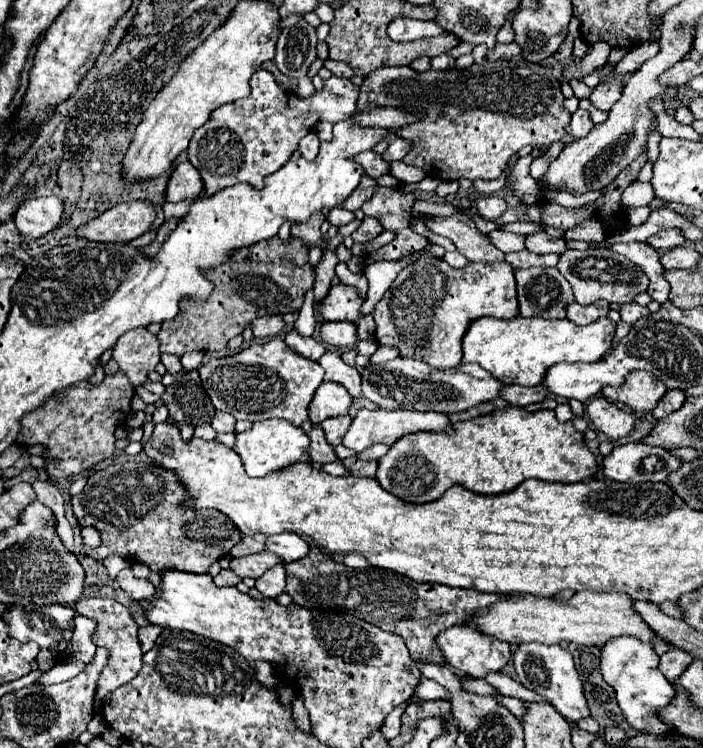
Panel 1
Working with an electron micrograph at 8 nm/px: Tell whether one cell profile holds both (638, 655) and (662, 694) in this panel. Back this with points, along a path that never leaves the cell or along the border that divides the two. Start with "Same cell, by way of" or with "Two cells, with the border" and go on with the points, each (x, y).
Same cell, by way of (656, 686)

